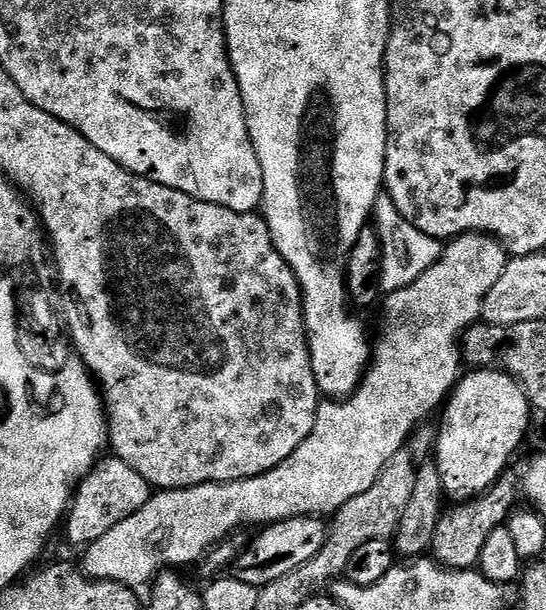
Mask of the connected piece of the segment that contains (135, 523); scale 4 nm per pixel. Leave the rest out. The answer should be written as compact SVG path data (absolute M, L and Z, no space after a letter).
M470 233L467 235L458 235L456 239L446 242L444 244L443 250L441 252L441 258L438 259L437 264L434 265L431 269L427 269L424 271L421 276L417 278L411 285L407 285L403 289L399 289L398 291L388 292L384 296L385 298L385 312L381 315L381 332L377 335L377 343L375 339L375 346L371 351L371 362L368 364L367 370L363 376L363 382L360 387L357 388L356 391L353 392L352 395L342 398L340 401L325 401L318 406L317 409L317 420L315 421L315 425L311 429L311 433L307 438L303 441L303 445L299 445L299 449L295 449L295 453L291 453L291 457L287 457L287 461L283 461L280 463L278 467L275 469L271 469L267 473L263 473L262 475L256 475L255 477L251 477L250 479L240 479L239 481L235 481L234 483L204 483L203 485L199 485L198 487L185 487L182 491L163 491L158 490L156 493L150 494L149 500L145 502L145 504L140 507L140 509L131 517L127 517L123 521L119 521L119 525L115 525L115 529L107 529L107 533L103 533L103 537L99 537L93 543L88 544L84 548L85 551L85 567L83 566L84 574L88 575L91 579L106 579L107 581L115 581L116 583L122 583L124 587L131 587L134 589L141 589L141 586L152 584L155 576L162 569L181 569L181 566L184 563L193 563L196 564L198 560L202 558L212 548L214 545L222 542L226 537L232 536L229 535L232 533L236 527L241 527L244 523L257 523L256 525L268 525L271 523L278 523L279 521L283 521L284 519L293 519L297 515L316 515L318 517L329 517L334 513L341 510L342 505L348 501L348 499L354 499L359 495L359 493L363 493L367 489L371 489L371 485L375 483L378 477L381 475L381 470L384 469L387 464L391 461L391 457L395 457L395 453L399 453L406 446L405 438L408 437L409 434L413 431L413 426L416 425L417 422L420 421L424 415L429 415L433 410L440 408L442 404L446 402L447 396L452 392L453 388L457 386L459 382L459 376L462 374L461 367L463 368L463 356L459 350L459 340L462 338L464 332L468 331L470 327L473 326L474 323L478 322L481 319L481 306L485 303L485 298L487 297L487 293L491 293L491 289L495 285L495 281L499 281L499 277L503 273L503 269L505 268L505 264L507 262L507 252L504 247L501 246L500 243L497 242L496 239L493 238L492 235L483 235L480 233Z

